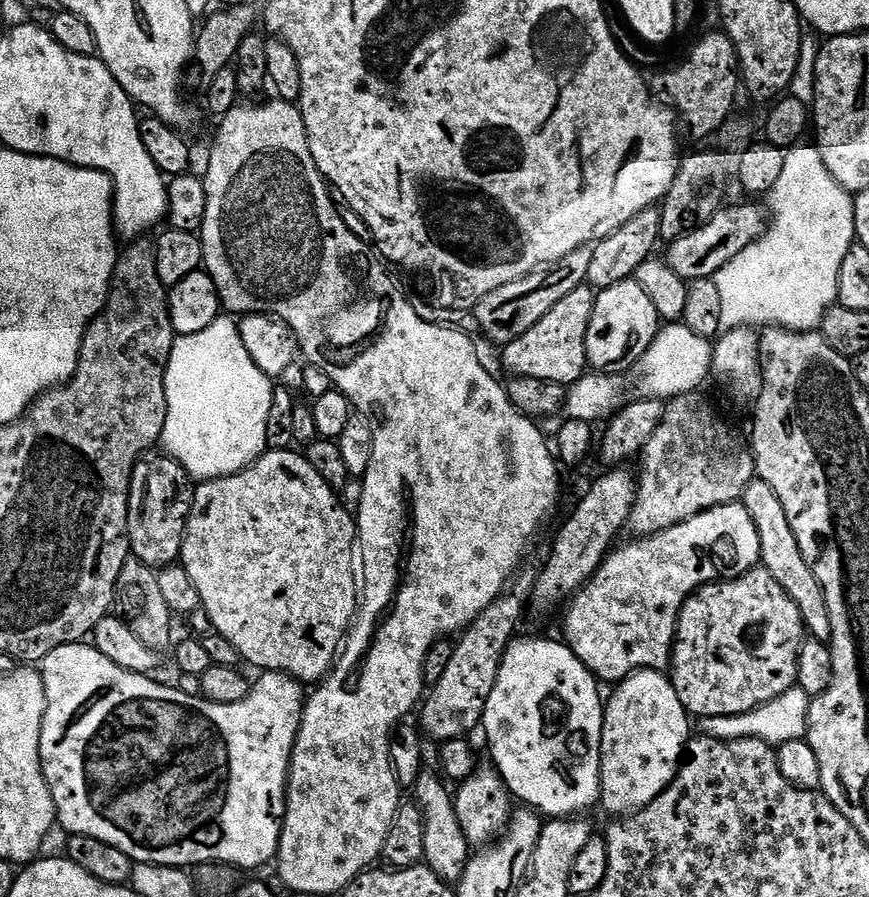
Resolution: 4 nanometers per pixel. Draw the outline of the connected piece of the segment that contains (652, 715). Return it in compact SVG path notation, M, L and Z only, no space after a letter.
M641 668L629 672L613 688L616 689L612 697L607 697L604 705L600 795L602 804L610 811L624 814L654 802L654 798L658 798L658 794L662 794L676 776L690 740L690 714L682 706L671 679L663 671Z

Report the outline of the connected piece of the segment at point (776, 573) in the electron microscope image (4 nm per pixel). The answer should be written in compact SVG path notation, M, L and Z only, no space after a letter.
M752 478L744 485L742 503L750 514L757 534L757 542L760 546L759 559L762 561L763 568L796 603L800 616L804 619L805 629L809 633L812 632L813 637L821 637L826 642L831 641L832 631L824 592L821 591L820 583L814 578L810 566L806 566L802 554L798 550L798 542L794 538L794 532L790 530L786 510L782 510L782 502L778 502L778 494L774 494L774 490L770 490L770 486L766 486L766 482L762 482L759 478Z

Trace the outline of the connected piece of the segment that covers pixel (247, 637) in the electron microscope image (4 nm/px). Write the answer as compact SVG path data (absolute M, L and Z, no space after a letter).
M265 450L259 458L252 461L247 468L243 468L240 472L235 472L232 476L217 476L211 480L205 480L199 486L200 489L196 492L196 497L192 500L192 513L188 516L188 525L182 528L182 539L180 542L180 559L179 563L184 565L186 574L190 574L190 582L196 587L196 595L198 597L199 607L208 615L208 623L217 632L230 647L236 652L241 652L246 659L252 664L257 664L257 669L273 670L276 672L286 672L290 676L295 676L297 681L305 682L304 680L315 681L317 678L323 677L325 673L331 669L334 663L334 657L338 652L338 645L341 643L342 637L345 635L346 629L352 622L353 615L356 611L356 601L358 599L358 568L354 563L354 549L356 543L356 521L353 513L348 512L340 505L341 497L332 491L332 488L324 479L322 474L318 474L318 470L314 470L314 466L310 466L307 455L296 452L272 452L273 450Z

